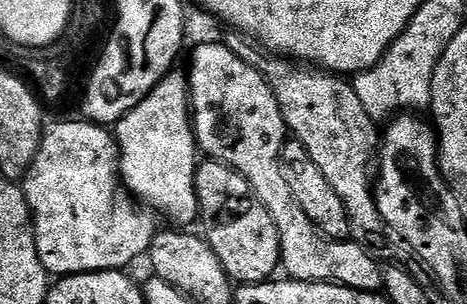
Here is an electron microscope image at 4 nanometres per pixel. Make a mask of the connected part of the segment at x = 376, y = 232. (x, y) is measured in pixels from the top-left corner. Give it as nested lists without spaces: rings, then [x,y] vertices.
[[[236,30],[226,33],[223,43],[236,56],[260,71],[279,102],[279,110],[292,139],[307,146],[307,154],[311,154],[315,166],[323,170],[323,178],[327,178],[335,194],[343,198],[343,206],[347,206],[352,243],[367,250],[378,262],[405,262],[405,259],[410,259],[409,249],[390,235],[385,219],[377,209],[371,176],[369,180],[369,163],[372,160],[374,163],[375,153],[379,148],[379,124],[369,117],[367,110],[363,110],[363,102],[359,102],[359,94],[355,94],[352,83],[340,75],[312,68],[286,57],[262,58],[263,54],[256,45],[242,33]]]

